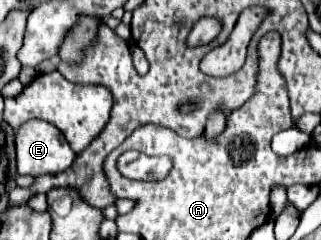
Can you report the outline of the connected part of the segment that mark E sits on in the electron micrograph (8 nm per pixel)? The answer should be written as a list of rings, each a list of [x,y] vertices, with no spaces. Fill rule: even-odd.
[[[32,119],[16,131],[16,155],[18,173],[32,177],[64,171],[76,159],[62,131],[40,119]]]

